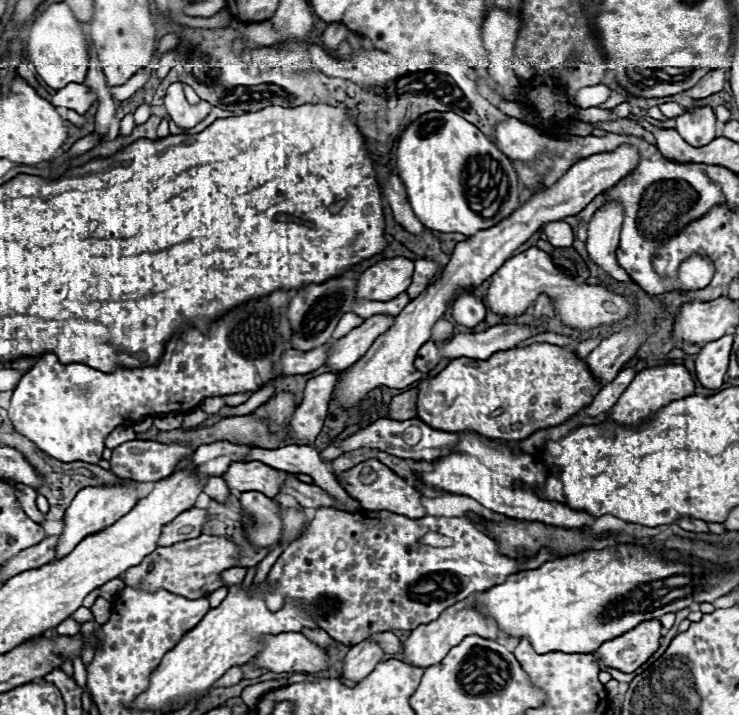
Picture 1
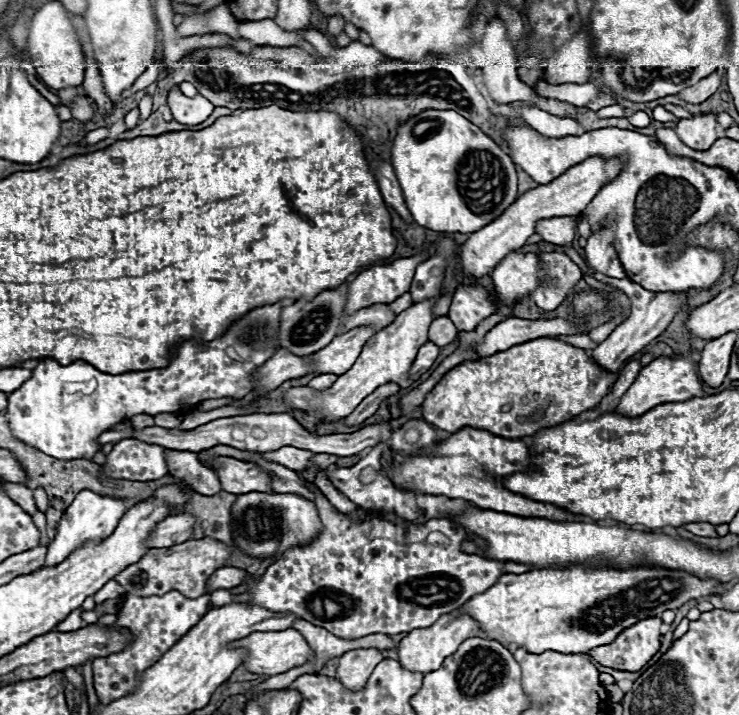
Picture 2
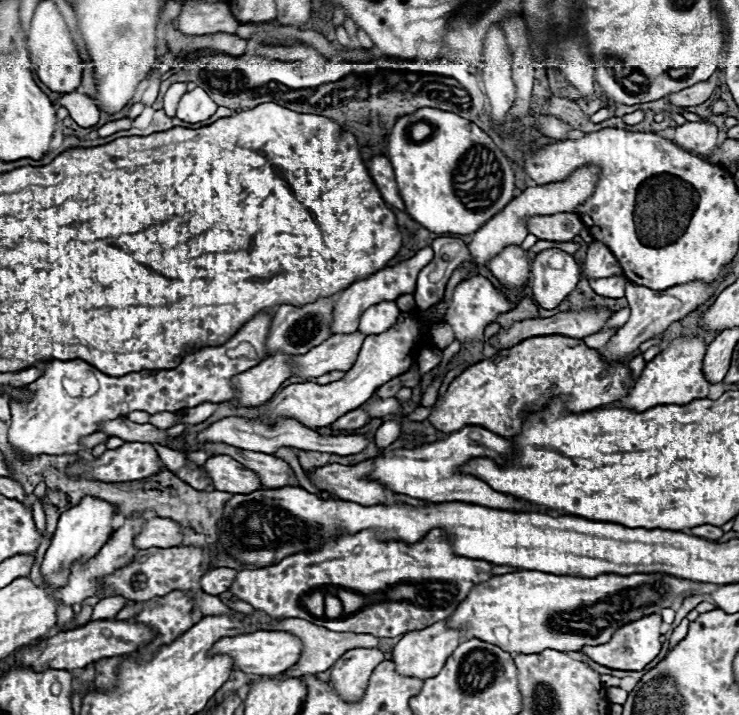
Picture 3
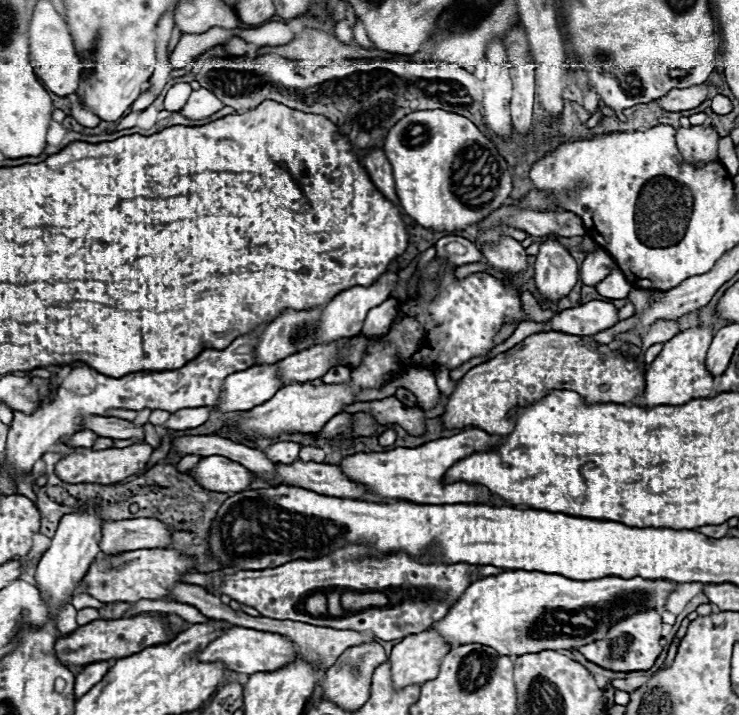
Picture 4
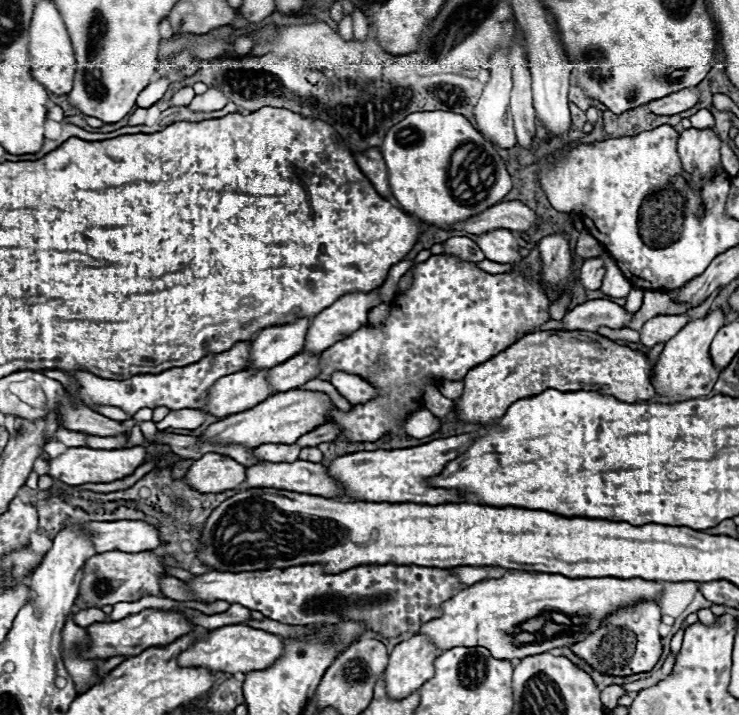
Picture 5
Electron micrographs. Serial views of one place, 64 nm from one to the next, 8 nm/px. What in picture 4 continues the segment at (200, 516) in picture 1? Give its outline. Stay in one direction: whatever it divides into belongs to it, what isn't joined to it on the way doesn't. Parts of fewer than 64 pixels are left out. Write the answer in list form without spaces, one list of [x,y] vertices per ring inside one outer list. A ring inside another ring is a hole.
[[[154,518],[116,520],[102,524],[100,550],[104,554],[130,552],[142,548],[166,548],[170,544],[170,532],[162,522]]]

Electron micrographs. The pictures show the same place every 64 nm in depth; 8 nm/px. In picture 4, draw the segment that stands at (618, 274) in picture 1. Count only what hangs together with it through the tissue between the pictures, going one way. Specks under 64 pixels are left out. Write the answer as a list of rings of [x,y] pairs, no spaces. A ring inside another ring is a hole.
[[[598,248],[596,252],[588,254],[586,260],[582,262],[580,280],[582,280],[582,284],[586,284],[586,286],[596,286],[598,282],[602,282],[602,280],[610,274],[612,268],[614,268],[612,256],[610,256],[606,250]]]

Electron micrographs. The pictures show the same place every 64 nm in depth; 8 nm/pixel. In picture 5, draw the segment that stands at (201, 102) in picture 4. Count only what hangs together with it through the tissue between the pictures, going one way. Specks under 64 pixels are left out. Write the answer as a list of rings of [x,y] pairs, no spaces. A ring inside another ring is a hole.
[[[216,86],[208,88],[206,94],[200,94],[192,100],[192,110],[220,110],[228,104],[228,98],[224,96],[224,92]]]

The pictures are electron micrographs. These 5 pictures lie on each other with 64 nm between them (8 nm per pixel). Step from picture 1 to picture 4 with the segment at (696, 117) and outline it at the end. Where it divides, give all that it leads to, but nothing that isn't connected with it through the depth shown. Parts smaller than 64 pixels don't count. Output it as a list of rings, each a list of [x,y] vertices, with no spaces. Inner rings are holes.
[[[690,126],[678,128],[676,144],[680,154],[690,164],[708,164],[718,160],[718,132],[714,128]]]

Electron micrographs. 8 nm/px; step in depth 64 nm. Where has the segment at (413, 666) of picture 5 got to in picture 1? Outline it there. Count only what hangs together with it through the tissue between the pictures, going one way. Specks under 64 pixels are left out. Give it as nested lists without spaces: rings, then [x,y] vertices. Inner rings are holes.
[[[478,594],[468,596],[464,602],[458,602],[456,606],[450,606],[448,610],[444,610],[440,614],[438,620],[418,626],[416,630],[410,632],[410,636],[402,642],[402,654],[406,656],[410,666],[416,668],[428,668],[428,666],[436,666],[442,662],[442,658],[448,654],[448,650],[452,650],[454,646],[458,646],[466,636],[482,636],[488,640],[500,640],[500,638],[508,638],[506,634],[500,634],[500,630],[496,630],[496,622],[484,618],[482,614],[476,614],[474,602],[476,602]]]

